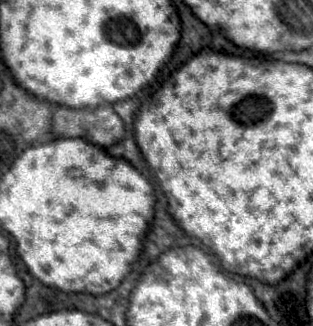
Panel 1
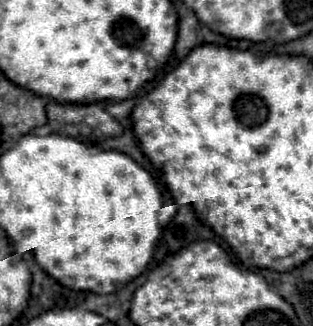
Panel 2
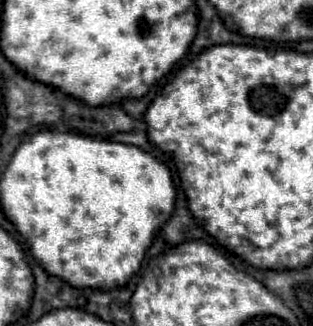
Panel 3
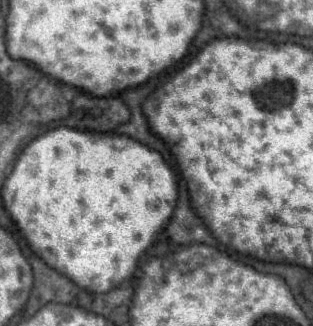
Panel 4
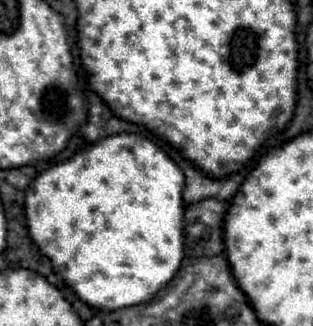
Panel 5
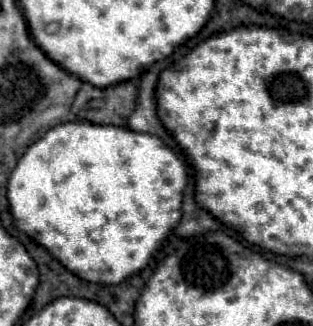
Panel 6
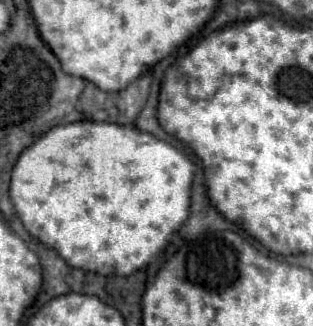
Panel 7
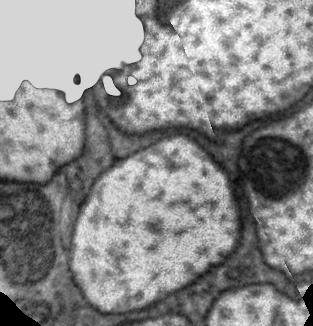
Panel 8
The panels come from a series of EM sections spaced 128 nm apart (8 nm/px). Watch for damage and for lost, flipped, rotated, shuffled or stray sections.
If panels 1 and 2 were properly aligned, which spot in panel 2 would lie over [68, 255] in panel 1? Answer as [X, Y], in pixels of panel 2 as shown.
[75, 255]

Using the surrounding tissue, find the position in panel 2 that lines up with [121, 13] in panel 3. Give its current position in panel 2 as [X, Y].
[109, 17]

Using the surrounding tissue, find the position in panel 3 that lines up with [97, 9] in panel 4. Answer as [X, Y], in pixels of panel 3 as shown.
[104, 8]

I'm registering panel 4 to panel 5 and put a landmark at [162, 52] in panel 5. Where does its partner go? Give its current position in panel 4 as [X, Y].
[267, 171]

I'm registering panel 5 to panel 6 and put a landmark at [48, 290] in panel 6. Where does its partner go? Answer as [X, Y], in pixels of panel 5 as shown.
[15, 254]

